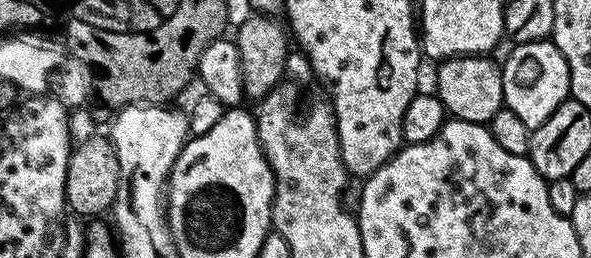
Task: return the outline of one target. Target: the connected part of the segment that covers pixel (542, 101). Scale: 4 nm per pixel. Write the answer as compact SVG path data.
M551 39L522 41L511 46L512 54L502 61L504 104L530 130L542 127L563 101L570 97L570 67Z

